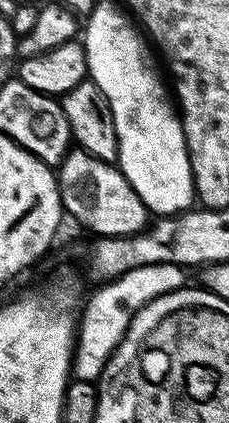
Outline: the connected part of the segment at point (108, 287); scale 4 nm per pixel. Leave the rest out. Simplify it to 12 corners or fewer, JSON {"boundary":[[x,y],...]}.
{"boundary":[[161,261],[99,284],[76,325],[73,376],[97,382],[130,320],[183,288]]}

